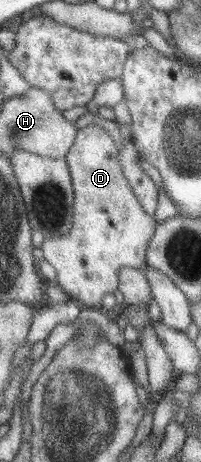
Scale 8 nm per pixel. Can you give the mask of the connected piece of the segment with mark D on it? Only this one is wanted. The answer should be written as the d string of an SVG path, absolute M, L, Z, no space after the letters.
M96 123L87 124L77 131L74 144L65 156L73 186L74 203L72 204L72 229L70 233L45 239L42 244L44 259L54 268L57 275L57 286L83 308L100 309L105 296L116 292L118 273L125 267L142 269L147 267L146 249L150 239L154 237L157 222L138 204L126 177L122 174L118 162L118 148L111 134Z

